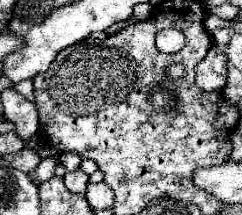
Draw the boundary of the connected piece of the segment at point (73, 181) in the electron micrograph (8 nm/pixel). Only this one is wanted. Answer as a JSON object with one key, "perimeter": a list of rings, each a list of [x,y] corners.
{"perimeter":[[[80,169],[78,171],[72,171],[72,173],[66,173],[64,175],[64,185],[74,195],[84,195],[86,193],[86,187],[88,187],[88,175],[84,175]]]}

